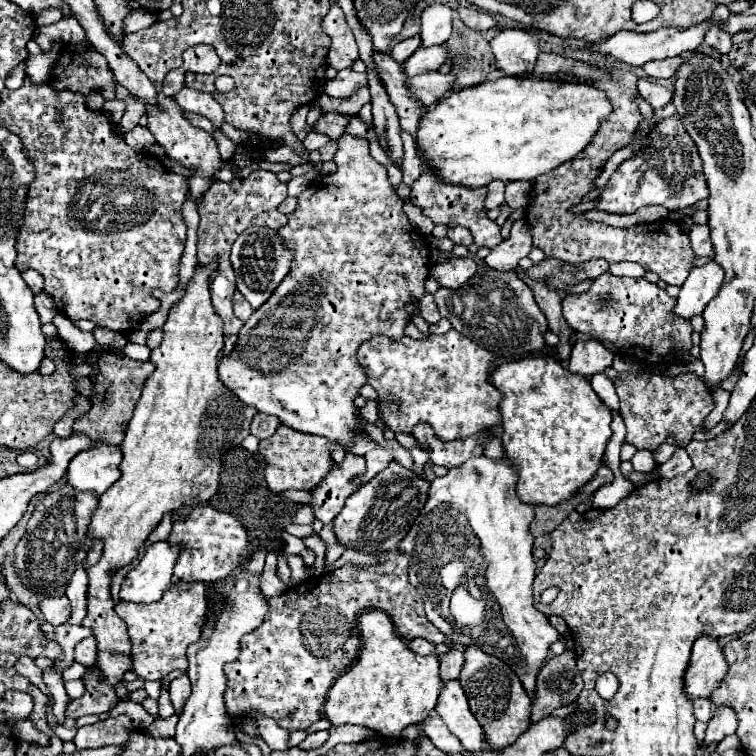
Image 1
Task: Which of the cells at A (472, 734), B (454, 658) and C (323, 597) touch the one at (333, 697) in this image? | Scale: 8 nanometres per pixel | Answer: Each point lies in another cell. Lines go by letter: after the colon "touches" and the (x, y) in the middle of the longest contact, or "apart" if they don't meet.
A: touches (438, 695)
B: touches (438, 669)
C: touches (389, 619)

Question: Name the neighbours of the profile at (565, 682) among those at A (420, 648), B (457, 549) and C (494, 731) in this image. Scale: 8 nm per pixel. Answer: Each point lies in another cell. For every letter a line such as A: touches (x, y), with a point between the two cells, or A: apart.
A: apart
B: touches (536, 678)
C: touches (530, 710)

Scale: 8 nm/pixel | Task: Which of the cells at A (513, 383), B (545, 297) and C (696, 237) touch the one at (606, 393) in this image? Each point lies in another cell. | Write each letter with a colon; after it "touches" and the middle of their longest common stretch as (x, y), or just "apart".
A: touches (597, 396)
B: apart
C: apart

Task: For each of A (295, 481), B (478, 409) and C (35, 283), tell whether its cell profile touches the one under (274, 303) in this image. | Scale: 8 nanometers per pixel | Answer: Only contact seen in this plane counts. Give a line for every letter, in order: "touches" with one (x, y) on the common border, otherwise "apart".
A: touches (309, 433)
B: touches (368, 341)
C: apart

